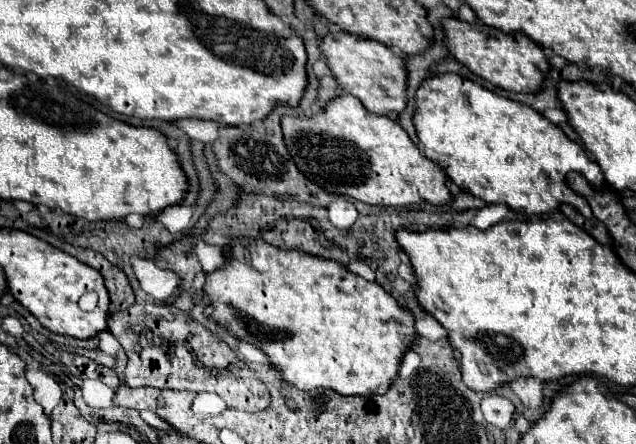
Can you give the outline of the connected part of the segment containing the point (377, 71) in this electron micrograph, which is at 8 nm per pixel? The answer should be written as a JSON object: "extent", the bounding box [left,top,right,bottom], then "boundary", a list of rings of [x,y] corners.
{"extent":[321,32,407,114],"boundary":[[[349,32],[327,34],[321,44],[321,52],[329,60],[329,68],[333,70],[337,82],[353,96],[357,96],[367,110],[375,114],[387,112],[403,112],[407,104],[407,66],[405,58],[397,56],[391,48],[381,42],[359,38]]]}

